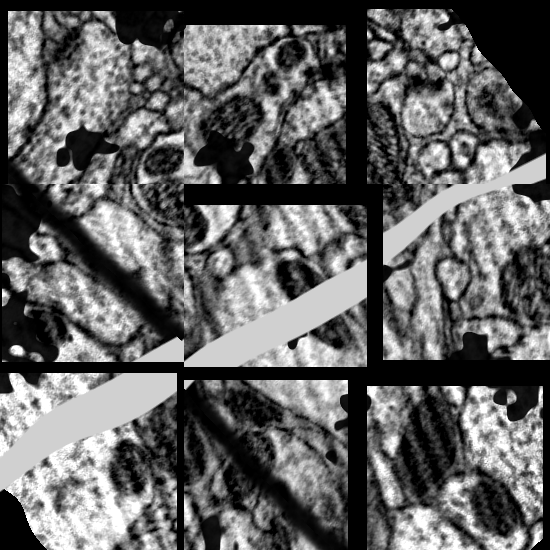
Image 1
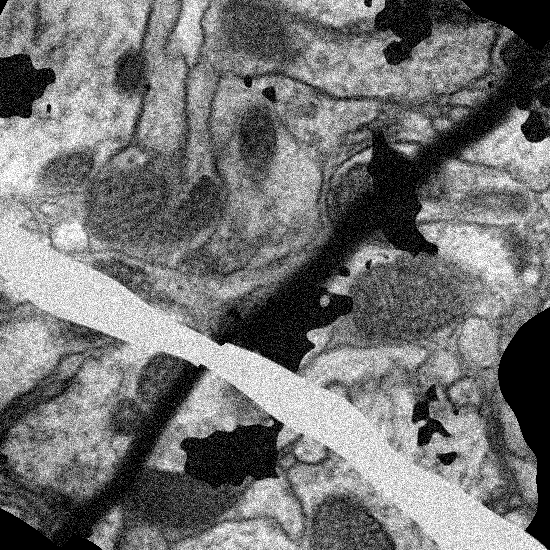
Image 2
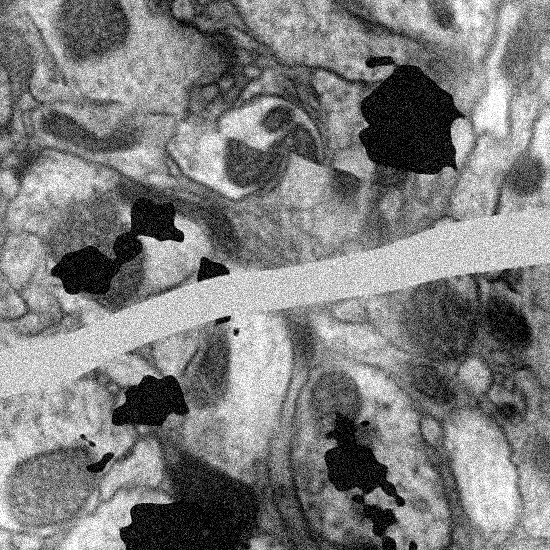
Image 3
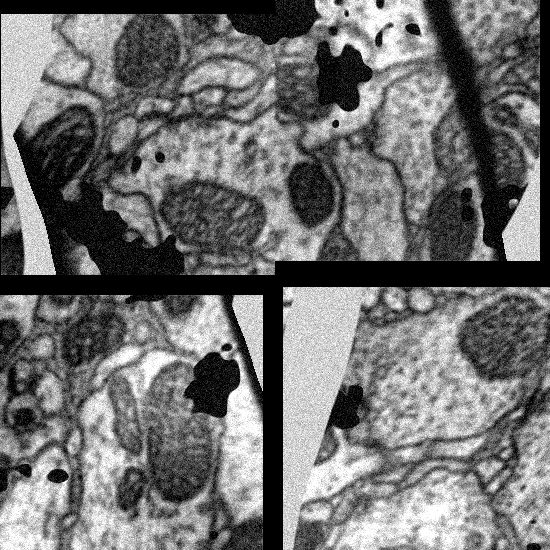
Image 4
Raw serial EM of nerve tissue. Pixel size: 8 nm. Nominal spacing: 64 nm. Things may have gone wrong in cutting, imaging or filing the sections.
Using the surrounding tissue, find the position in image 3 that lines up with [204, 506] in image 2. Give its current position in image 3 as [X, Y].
[189, 485]

